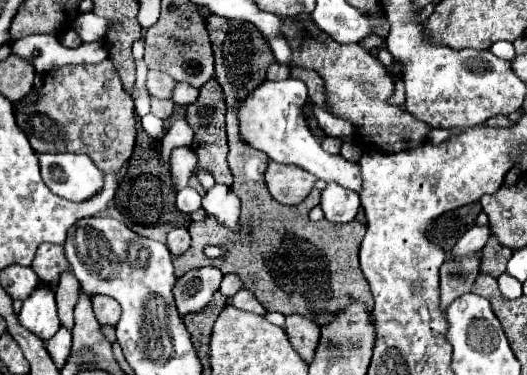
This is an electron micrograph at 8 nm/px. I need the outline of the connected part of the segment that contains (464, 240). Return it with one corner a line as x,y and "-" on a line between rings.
479,225
471,227
471,229
469,229
469,231
467,231
467,233
453,245
449,257
457,257
457,259
461,259
461,257
479,253
479,251
483,249
483,245
487,243
489,235
491,235
489,227
479,227

